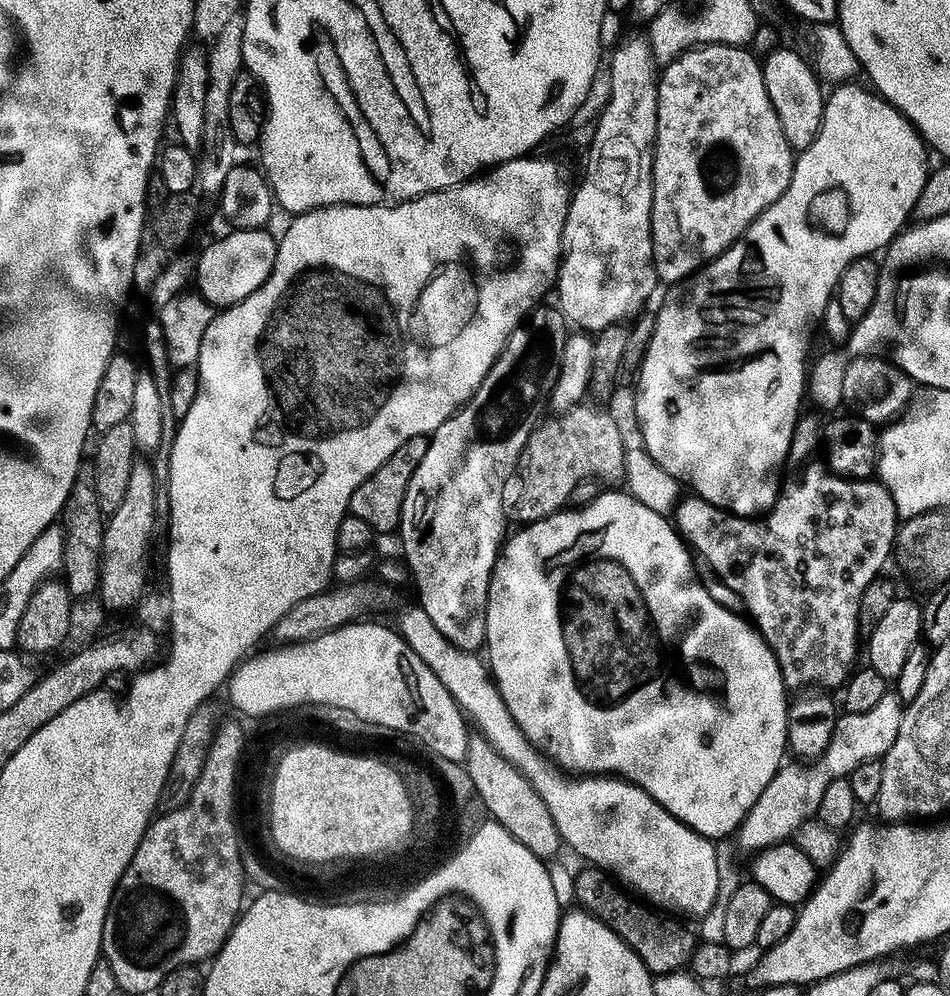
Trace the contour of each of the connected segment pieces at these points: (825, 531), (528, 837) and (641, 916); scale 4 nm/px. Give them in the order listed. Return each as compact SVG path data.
M823 463L808 464L801 472L796 472L792 477L783 481L780 495L776 497L776 503L771 509L759 518L750 516L738 516L735 512L719 508L708 500L703 500L700 496L689 494L681 499L674 508L674 527L681 537L690 545L691 551L697 557L700 556L707 567L712 568L722 582L742 598L744 612L750 617L751 623L759 630L760 636L770 646L778 666L782 670L784 687L789 690L832 690L839 689L847 684L848 677L852 675L857 667L856 651L862 648L862 629L860 627L860 603L862 593L870 582L885 571L884 563L889 562L893 555L893 548L896 545L896 533L898 529L898 513L896 503L888 489L875 479L857 480L855 478L845 478L837 476L835 472L829 470Z
M479 734L469 735L468 752L462 761L470 774L470 782L474 782L474 790L478 800L484 803L484 808L489 812L491 819L506 829L512 837L526 850L541 858L555 857L556 851L562 848L562 841L558 830L554 826L554 818L550 818L550 810L530 782L494 746L490 746L488 739Z
M584 866L581 872L575 873L575 884L575 903L618 933L634 949L638 958L642 958L649 972L665 976L667 972L681 971L689 963L692 952L697 948L698 937L686 925L679 924L684 922L675 915L653 910L647 903L633 898L603 868Z

